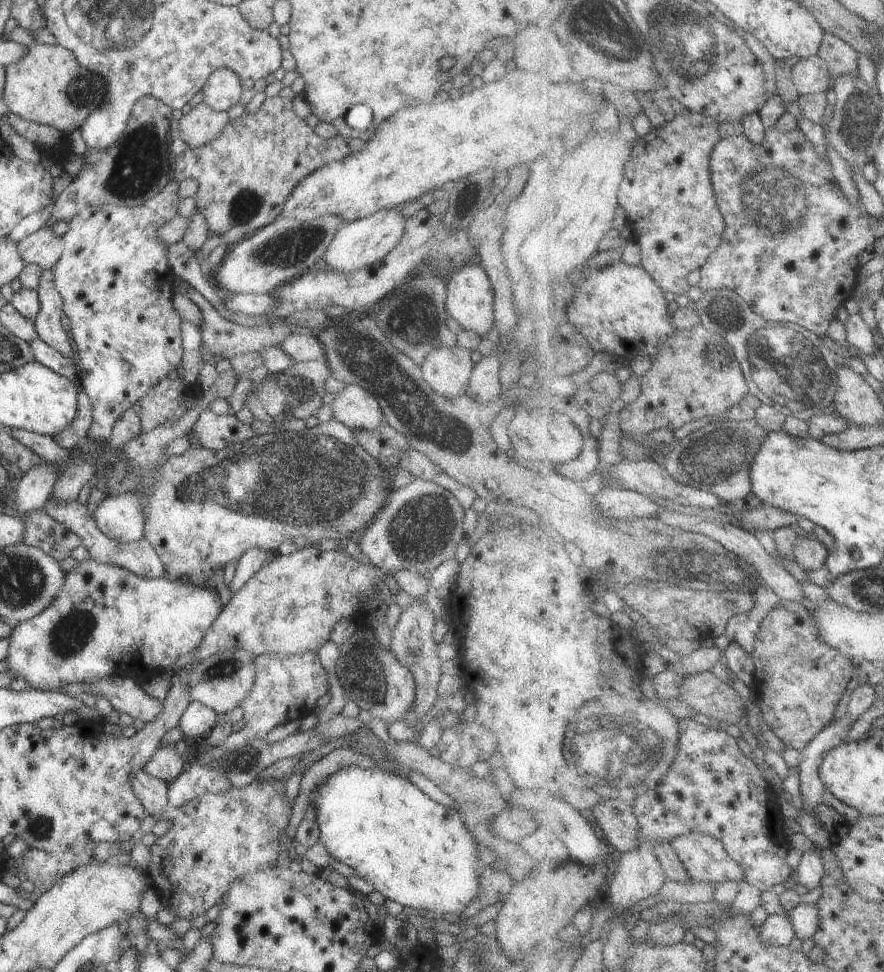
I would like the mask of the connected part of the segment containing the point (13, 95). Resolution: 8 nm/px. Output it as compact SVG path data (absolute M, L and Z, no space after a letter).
M37 43L6 67L2 101L10 113L24 120L48 125L70 135L103 101L106 87L99 74L78 64L71 50L62 45Z

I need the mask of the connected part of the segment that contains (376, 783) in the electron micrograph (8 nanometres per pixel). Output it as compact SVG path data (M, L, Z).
M346 765L326 782L312 790L313 817L320 829L319 842L337 861L356 870L356 875L371 882L385 898L395 900L405 910L420 909L439 914L452 912L466 915L470 904L481 891L479 876L483 869L476 858L474 832L466 830L458 808L442 805L428 797L406 777L384 769Z

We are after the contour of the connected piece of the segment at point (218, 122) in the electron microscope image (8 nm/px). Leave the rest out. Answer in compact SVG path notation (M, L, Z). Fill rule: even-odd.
M202 102L179 119L179 138L189 147L212 142L229 121L227 111L217 111Z

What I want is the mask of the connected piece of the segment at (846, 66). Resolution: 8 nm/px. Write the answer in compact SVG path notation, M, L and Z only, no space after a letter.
M827 33L825 36L825 44L822 45L820 57L828 62L833 74L833 81L854 71L858 71L860 66L860 54L842 37L832 33Z

